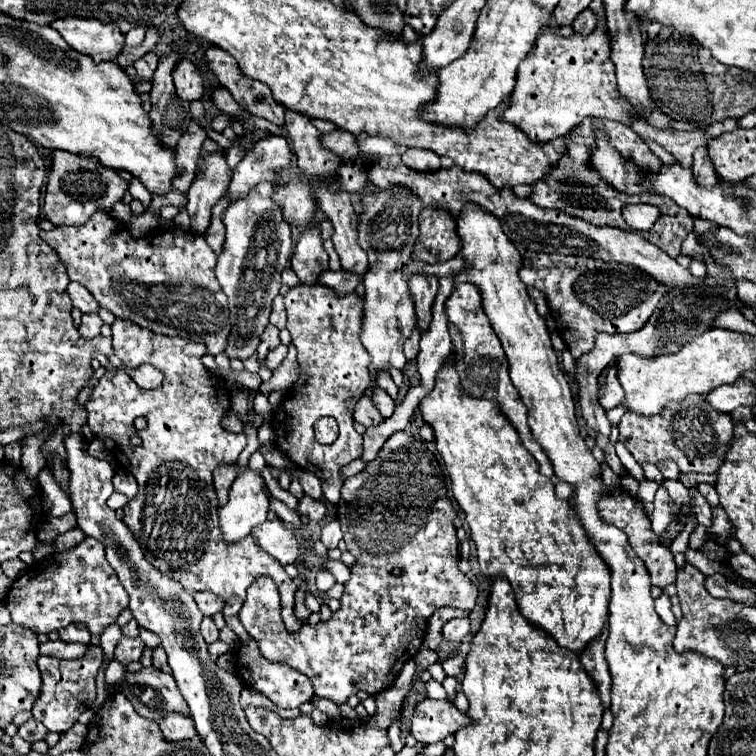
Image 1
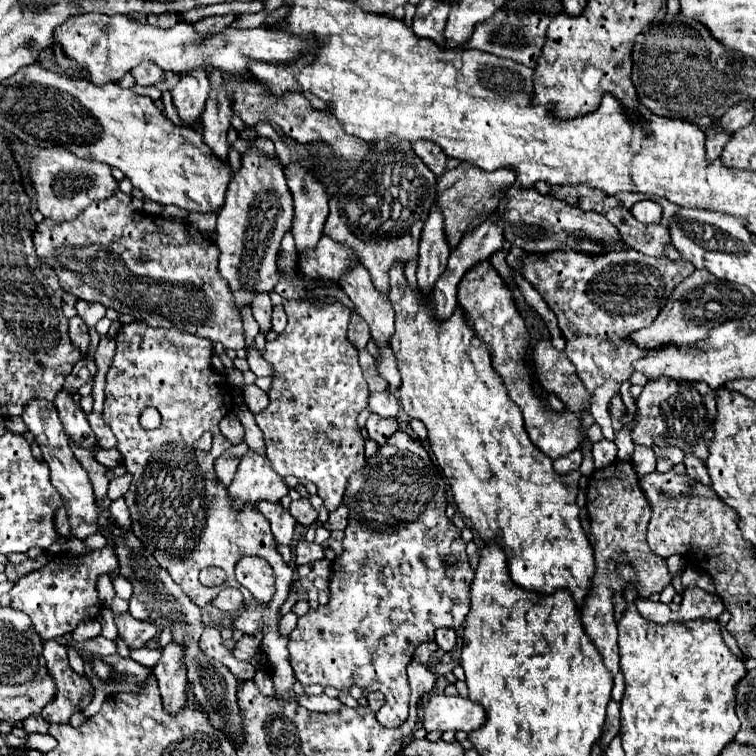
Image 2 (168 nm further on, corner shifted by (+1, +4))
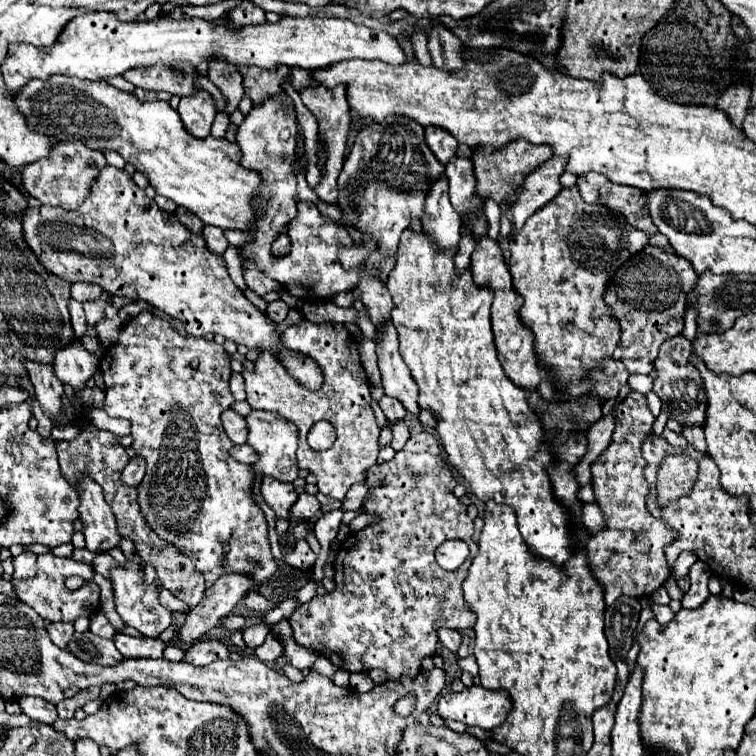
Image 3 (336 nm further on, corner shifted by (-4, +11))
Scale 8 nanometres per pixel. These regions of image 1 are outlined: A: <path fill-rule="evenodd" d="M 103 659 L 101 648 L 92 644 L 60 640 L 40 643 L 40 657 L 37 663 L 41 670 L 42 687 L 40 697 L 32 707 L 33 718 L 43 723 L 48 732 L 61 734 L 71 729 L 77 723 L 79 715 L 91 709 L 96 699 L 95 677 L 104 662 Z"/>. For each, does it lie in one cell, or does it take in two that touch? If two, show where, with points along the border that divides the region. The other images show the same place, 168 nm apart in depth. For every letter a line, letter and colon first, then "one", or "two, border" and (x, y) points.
A: two, border (90, 645), (89, 651), (84, 657), (80, 658), (64, 659), (46, 654), (40, 655)

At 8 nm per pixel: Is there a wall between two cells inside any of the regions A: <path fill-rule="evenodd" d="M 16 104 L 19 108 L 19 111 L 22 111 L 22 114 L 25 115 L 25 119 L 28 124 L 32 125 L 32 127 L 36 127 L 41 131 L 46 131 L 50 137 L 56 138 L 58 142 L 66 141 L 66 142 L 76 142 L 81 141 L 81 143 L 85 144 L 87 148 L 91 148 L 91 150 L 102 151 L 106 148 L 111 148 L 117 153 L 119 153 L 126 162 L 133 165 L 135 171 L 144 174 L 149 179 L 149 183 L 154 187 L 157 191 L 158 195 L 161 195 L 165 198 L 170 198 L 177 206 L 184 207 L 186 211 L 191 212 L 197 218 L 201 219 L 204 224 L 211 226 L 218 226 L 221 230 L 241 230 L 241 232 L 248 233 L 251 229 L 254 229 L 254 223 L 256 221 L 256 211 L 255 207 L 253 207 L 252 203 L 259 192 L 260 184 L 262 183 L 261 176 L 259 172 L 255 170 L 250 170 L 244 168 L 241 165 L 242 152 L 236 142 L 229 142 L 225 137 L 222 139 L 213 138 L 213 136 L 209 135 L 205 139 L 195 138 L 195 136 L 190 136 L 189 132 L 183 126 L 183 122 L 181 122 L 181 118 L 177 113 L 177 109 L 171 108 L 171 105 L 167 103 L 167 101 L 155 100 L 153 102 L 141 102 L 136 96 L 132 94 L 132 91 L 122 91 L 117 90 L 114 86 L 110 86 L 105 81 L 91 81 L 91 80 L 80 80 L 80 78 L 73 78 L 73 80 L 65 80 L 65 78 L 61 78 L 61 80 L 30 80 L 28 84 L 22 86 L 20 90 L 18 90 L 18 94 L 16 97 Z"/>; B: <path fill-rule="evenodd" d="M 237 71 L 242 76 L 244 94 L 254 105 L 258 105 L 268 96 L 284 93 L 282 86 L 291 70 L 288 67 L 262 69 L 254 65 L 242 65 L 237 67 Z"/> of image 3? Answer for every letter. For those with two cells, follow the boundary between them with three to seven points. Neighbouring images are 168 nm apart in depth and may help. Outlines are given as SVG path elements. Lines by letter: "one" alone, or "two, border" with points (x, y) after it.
A: one
B: one

